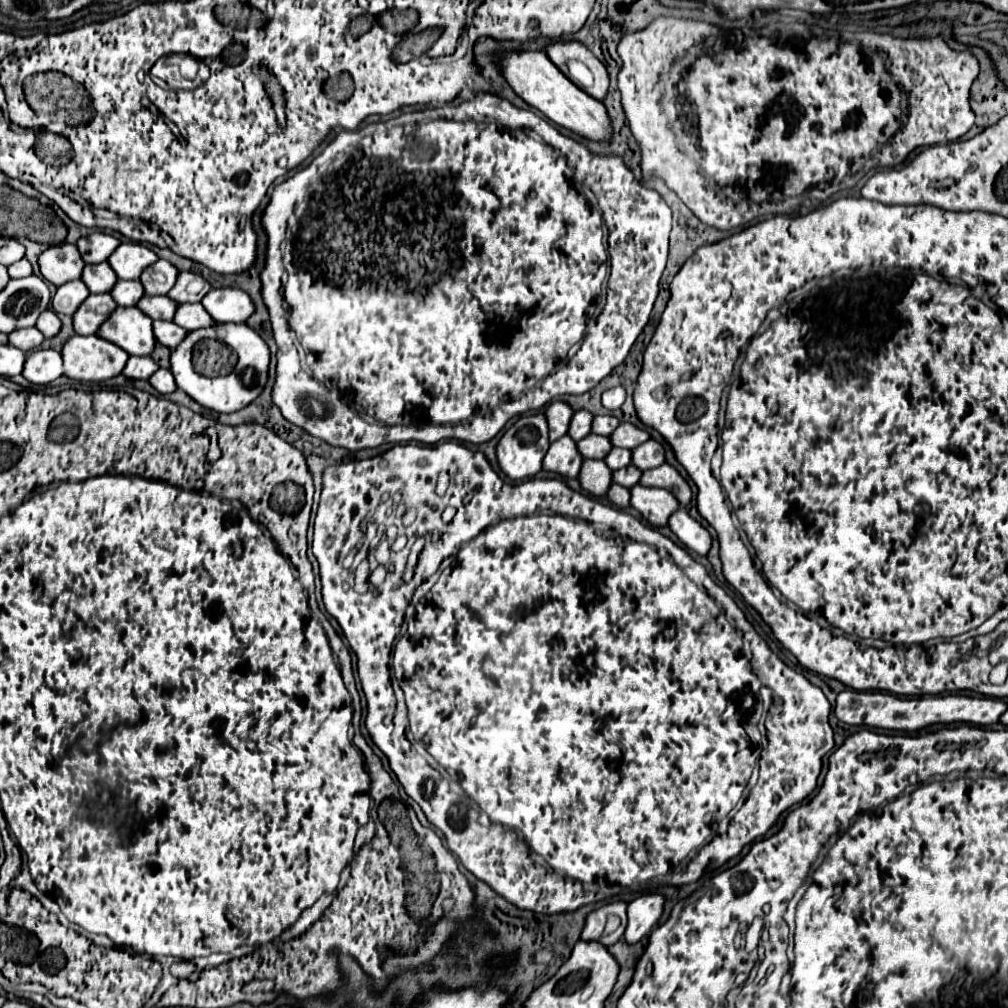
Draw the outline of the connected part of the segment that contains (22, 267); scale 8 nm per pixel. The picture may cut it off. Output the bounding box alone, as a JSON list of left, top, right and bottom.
[8,259,32,279]

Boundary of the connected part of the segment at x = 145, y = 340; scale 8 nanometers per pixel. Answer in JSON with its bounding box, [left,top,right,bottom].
[98,307,156,355]

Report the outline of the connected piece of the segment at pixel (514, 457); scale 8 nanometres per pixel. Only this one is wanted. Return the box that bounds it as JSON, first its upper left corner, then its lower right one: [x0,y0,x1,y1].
[496,413,550,481]

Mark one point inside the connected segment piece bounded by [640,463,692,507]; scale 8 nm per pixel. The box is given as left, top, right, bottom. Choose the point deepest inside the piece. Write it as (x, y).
(666, 477)

